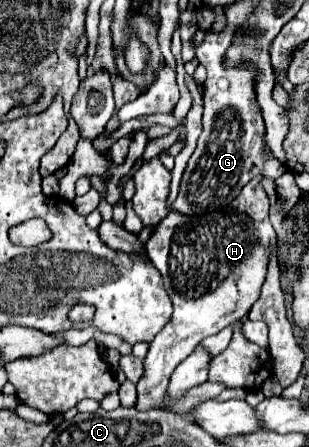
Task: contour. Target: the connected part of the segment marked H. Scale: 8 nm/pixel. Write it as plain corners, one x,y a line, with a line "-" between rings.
258,174
250,180
240,196
224,210
206,216
182,216
180,212
170,212
154,226
146,240
150,262
164,278
164,288
174,304
174,314
164,330
150,342
144,360
146,374
138,382
138,410
160,408
174,368
190,356
202,338
242,320
258,300
266,278
270,248
276,244
276,232
268,218
270,200
260,186
262,178
264,176

